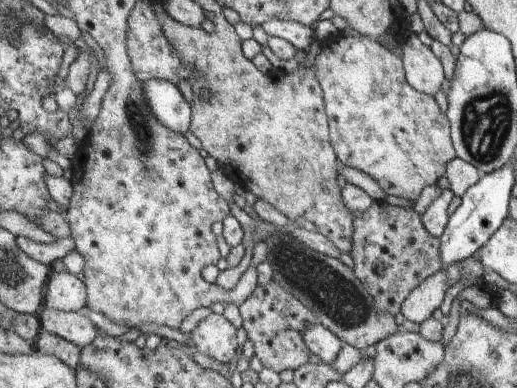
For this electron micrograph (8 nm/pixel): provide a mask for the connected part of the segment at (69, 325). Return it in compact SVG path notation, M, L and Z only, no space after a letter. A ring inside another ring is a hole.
M45 308L39 315L41 316L42 331L79 345L82 350L92 344L98 336L86 311L67 312Z

